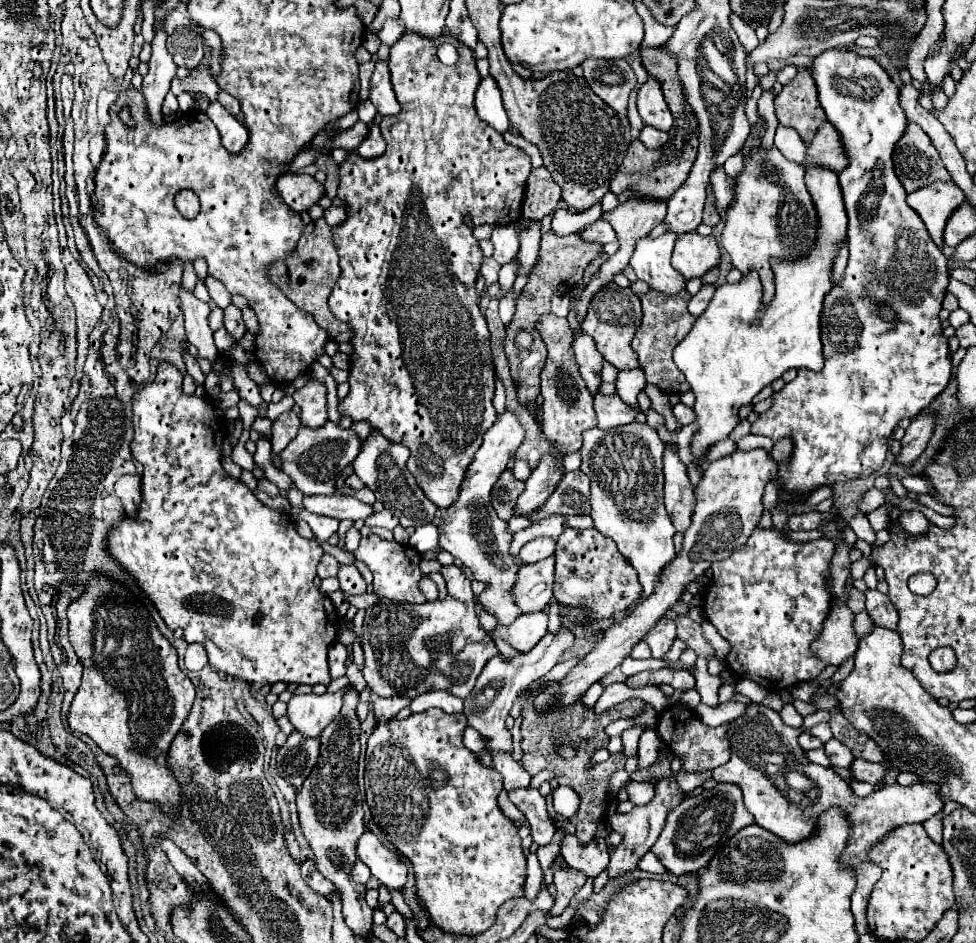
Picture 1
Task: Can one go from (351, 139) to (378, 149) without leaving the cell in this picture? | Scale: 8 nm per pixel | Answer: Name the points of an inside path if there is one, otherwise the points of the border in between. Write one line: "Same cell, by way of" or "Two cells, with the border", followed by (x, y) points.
Two cells, with the border (355, 151), (357, 150), (357, 147), (361, 145), (362, 140), (365, 140), (366, 136), (369, 134), (370, 125)

